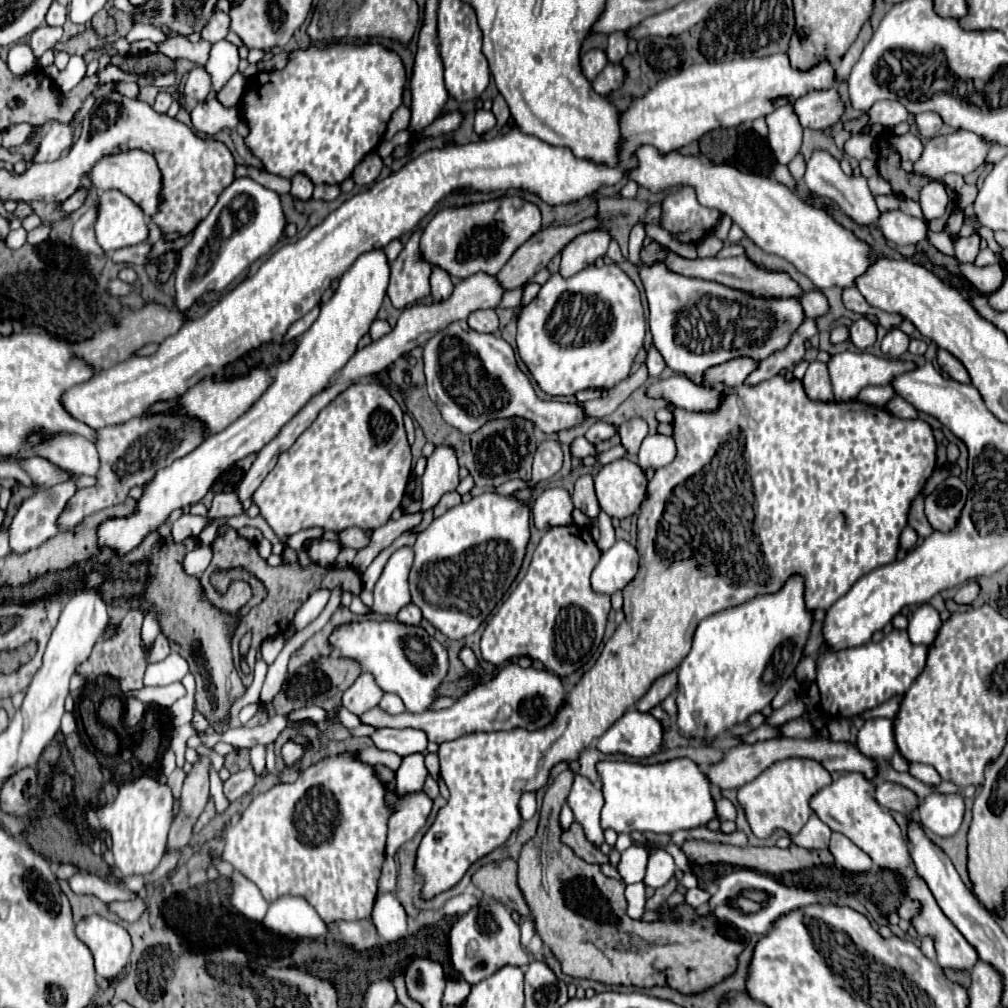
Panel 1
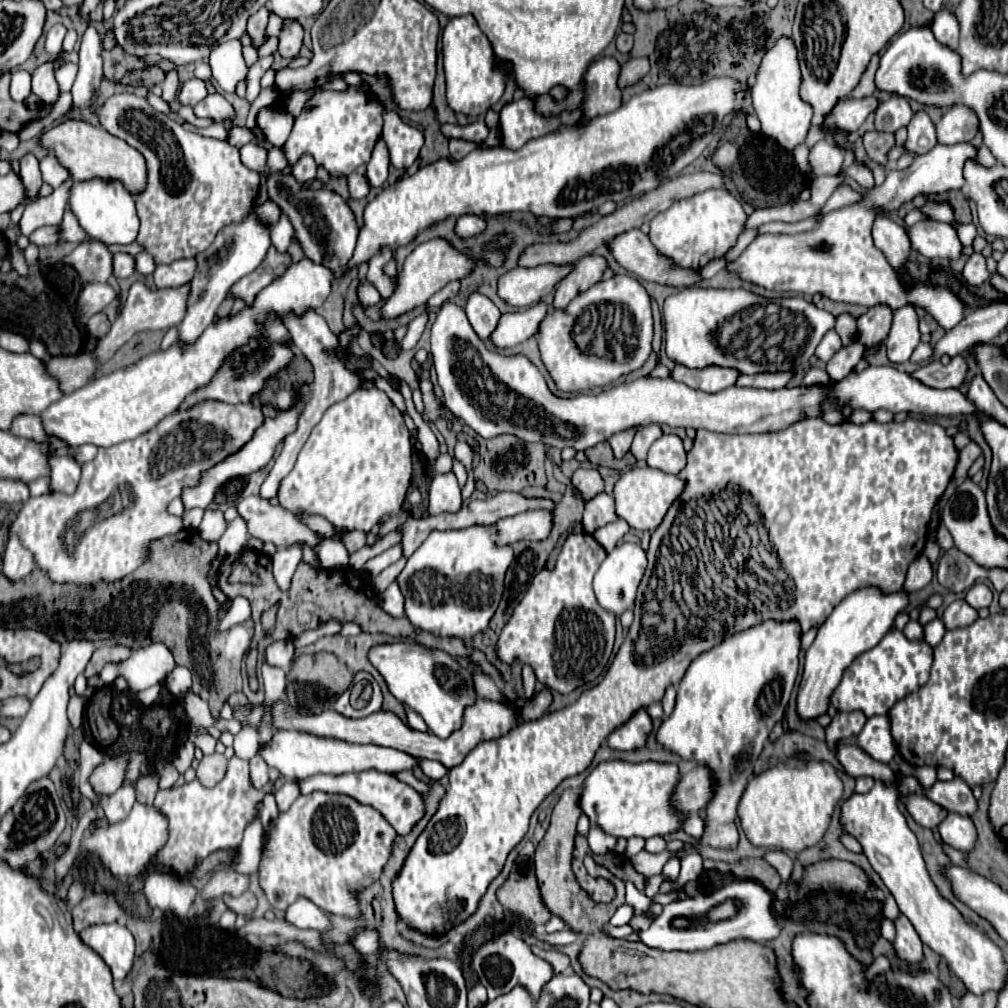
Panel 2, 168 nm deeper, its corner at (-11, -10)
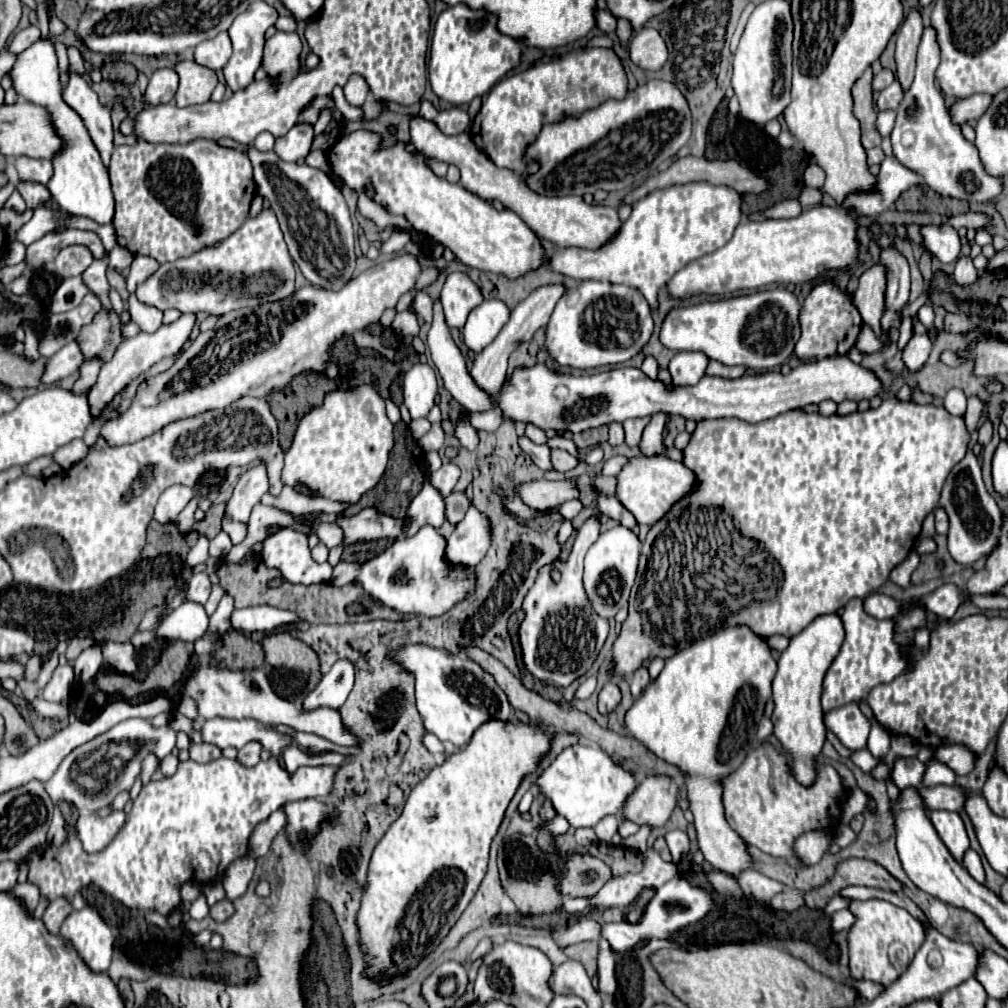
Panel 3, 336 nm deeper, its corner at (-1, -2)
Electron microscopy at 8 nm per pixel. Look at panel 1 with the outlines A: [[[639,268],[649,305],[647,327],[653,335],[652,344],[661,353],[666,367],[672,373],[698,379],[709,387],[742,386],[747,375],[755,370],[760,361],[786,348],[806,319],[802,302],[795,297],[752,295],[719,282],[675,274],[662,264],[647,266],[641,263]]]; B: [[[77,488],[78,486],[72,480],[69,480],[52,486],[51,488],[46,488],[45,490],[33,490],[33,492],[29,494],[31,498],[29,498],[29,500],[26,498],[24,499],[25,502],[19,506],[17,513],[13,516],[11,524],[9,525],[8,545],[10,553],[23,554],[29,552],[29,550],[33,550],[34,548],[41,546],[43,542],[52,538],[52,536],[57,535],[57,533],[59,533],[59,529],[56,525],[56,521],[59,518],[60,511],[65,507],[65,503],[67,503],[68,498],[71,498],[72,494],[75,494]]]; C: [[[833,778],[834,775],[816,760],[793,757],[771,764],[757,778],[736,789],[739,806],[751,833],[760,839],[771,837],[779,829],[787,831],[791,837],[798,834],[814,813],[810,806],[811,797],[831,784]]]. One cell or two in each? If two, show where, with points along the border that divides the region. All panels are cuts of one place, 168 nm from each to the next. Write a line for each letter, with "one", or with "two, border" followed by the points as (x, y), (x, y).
A: two, border (758, 362), (748, 356), (733, 357), (721, 363), (711, 365), (698, 379)
B: one
C: one

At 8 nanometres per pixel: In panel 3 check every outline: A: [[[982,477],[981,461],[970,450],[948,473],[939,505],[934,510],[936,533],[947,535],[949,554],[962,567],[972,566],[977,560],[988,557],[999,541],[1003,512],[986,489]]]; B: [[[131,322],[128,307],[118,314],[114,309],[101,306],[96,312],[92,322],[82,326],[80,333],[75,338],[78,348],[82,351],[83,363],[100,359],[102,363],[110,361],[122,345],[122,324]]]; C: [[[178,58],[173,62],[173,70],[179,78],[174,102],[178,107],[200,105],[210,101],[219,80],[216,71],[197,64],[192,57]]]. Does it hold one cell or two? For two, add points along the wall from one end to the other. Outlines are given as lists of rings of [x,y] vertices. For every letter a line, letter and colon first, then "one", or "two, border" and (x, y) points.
A: two, border (939, 504), (947, 514), (947, 534)
B: one
C: one

